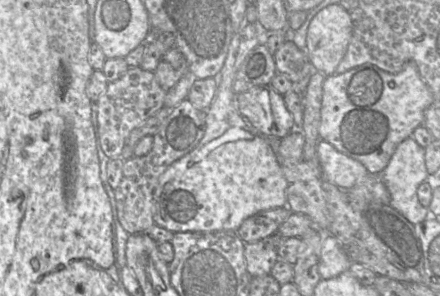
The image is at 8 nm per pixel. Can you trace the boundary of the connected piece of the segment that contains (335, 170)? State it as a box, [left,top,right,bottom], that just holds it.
[317,140,369,190]

